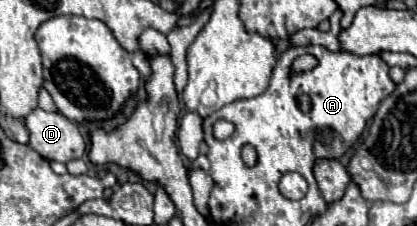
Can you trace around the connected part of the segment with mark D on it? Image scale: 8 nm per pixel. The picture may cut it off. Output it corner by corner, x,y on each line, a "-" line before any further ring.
35,108
25,118
25,126
31,134
29,146
35,148
45,160
67,164
87,154
87,142
79,128
59,112

